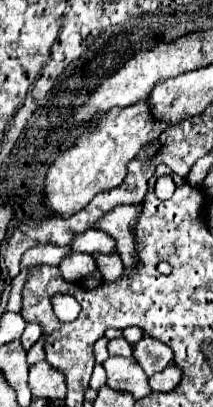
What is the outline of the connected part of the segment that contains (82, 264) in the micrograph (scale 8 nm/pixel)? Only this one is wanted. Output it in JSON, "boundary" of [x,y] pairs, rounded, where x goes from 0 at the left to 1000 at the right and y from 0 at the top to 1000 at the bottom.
{"boundary":[[[329,619],[300,629],[300,639],[282,644],[282,668],[319,693],[366,693],[404,678],[432,678],[451,668],[451,644],[432,629],[413,624],[366,624],[366,619]]]}

